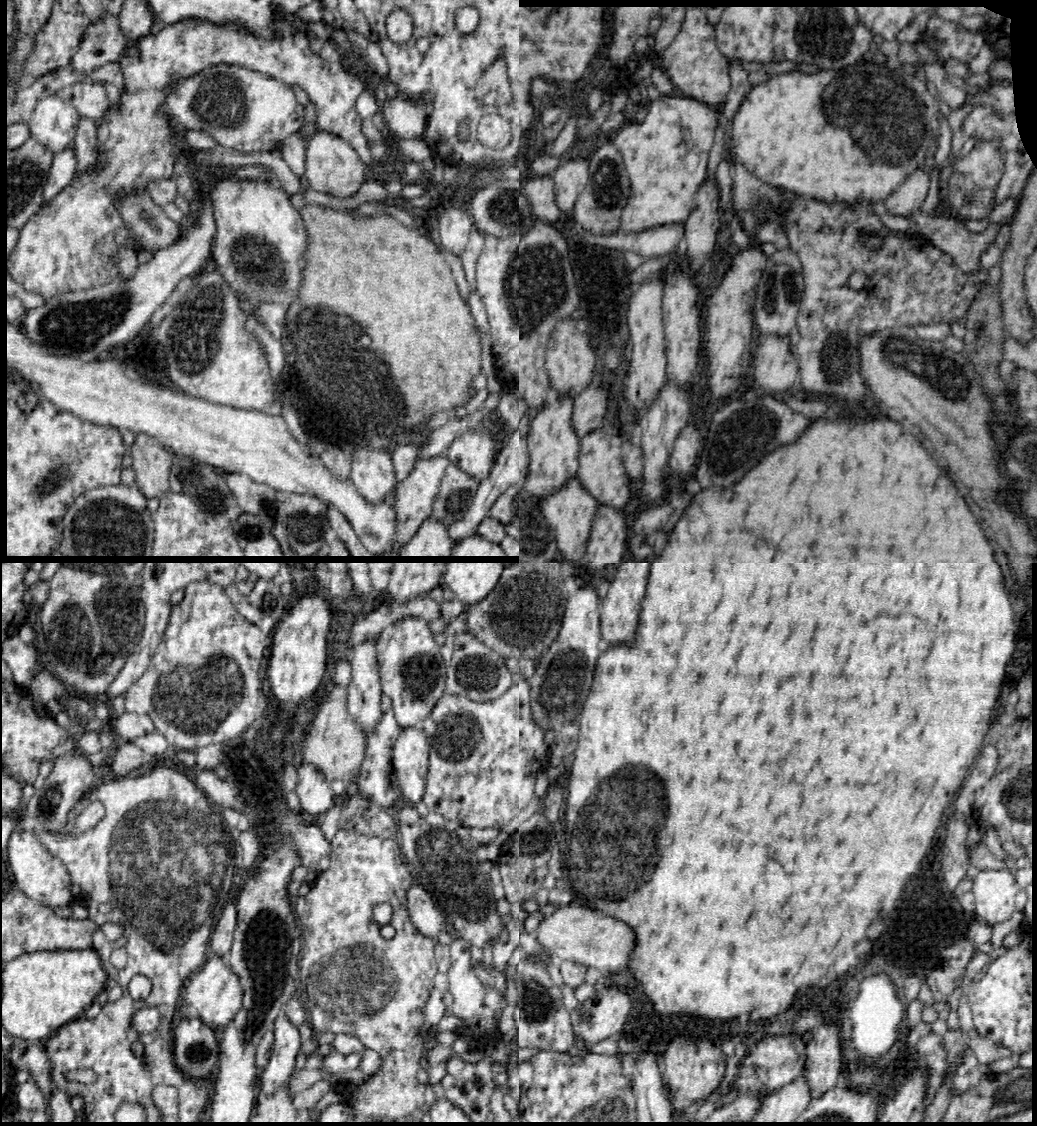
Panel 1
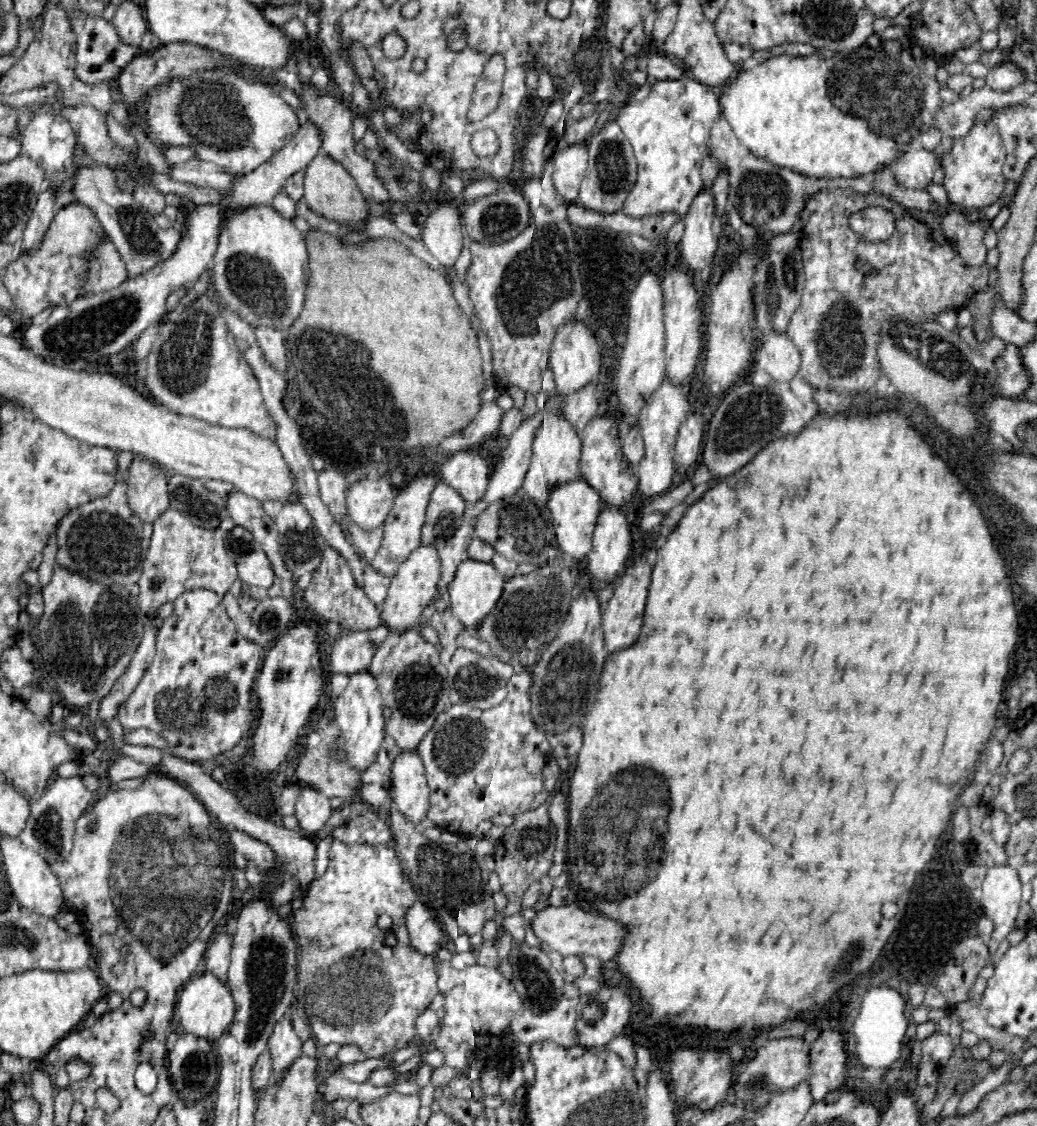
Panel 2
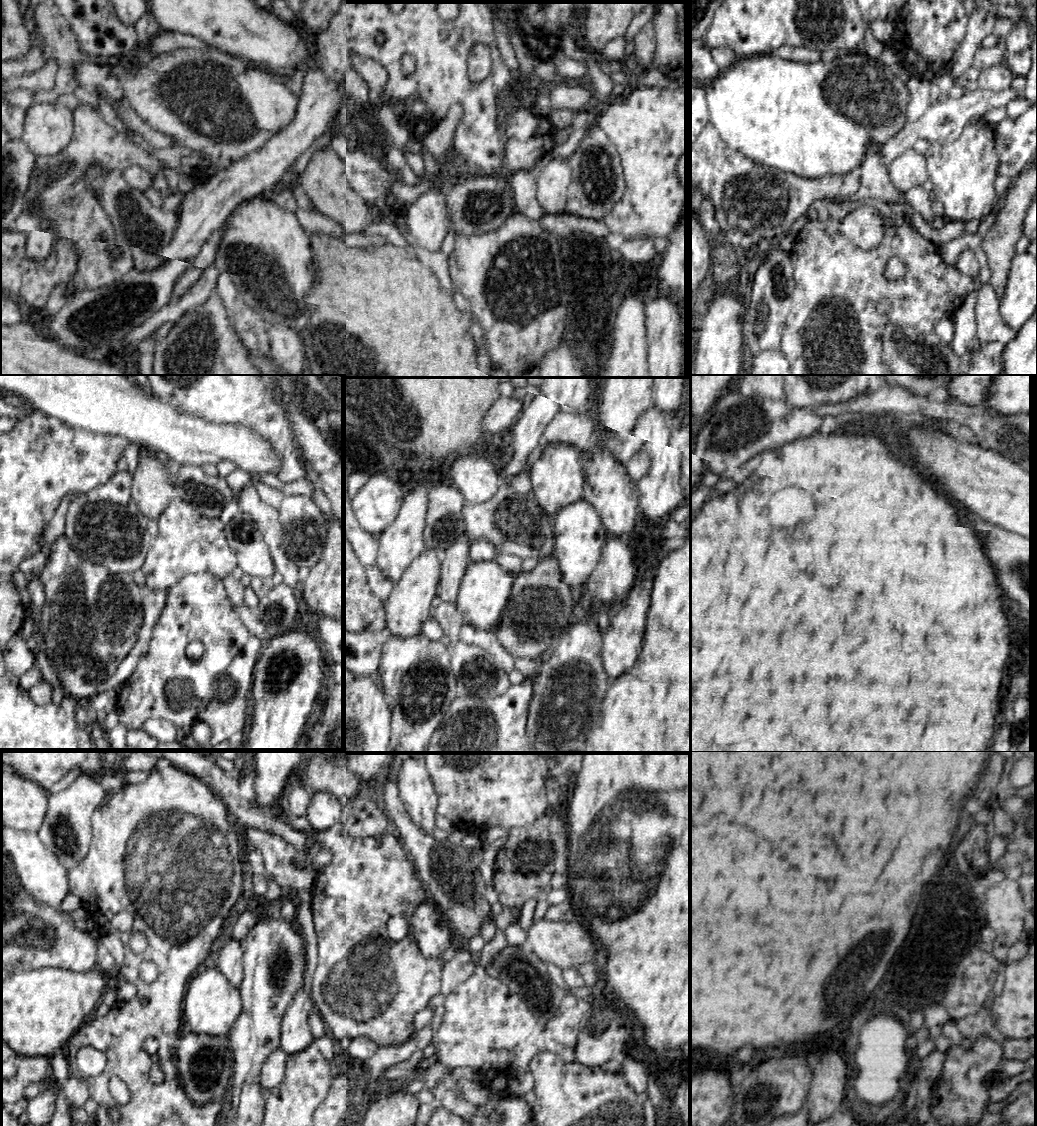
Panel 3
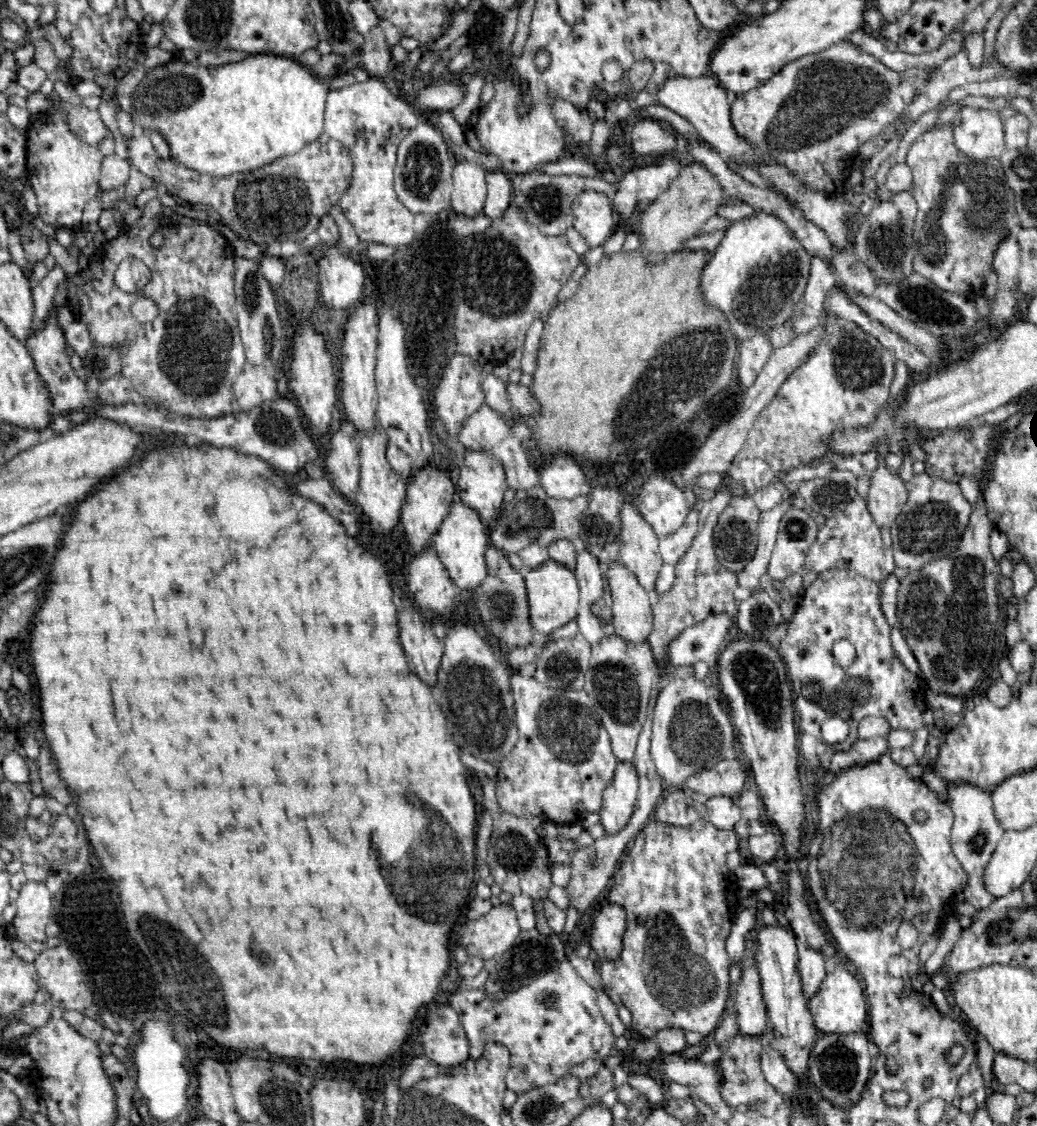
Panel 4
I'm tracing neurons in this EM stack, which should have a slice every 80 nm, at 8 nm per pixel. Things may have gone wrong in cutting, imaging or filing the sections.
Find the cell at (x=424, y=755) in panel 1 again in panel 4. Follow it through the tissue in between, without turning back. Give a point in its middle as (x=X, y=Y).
(x=618, y=799)

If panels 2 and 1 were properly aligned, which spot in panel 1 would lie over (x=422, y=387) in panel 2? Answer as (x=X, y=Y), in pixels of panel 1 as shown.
(x=429, y=371)

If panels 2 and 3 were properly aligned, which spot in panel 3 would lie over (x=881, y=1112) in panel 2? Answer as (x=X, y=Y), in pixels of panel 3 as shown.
(x=884, y=1124)

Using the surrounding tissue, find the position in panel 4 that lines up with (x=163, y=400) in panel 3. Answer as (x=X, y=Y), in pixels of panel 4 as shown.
(x=875, y=401)

